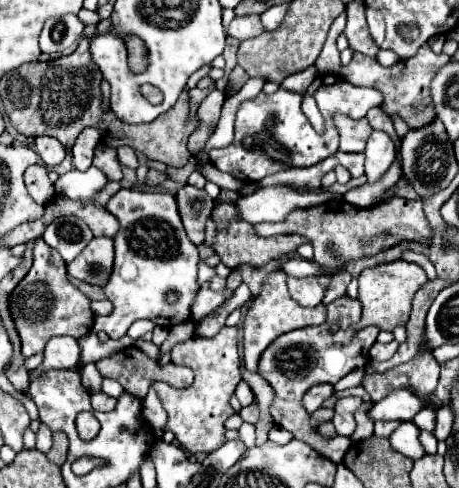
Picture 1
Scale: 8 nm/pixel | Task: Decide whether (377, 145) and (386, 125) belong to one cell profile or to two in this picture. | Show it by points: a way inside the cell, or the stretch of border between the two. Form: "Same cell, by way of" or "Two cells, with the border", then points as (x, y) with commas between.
Two cells, with the border (374, 131), (385, 131), (392, 138), (396, 147), (397, 160)

